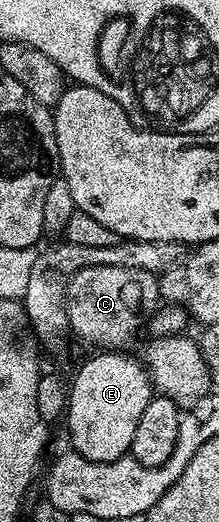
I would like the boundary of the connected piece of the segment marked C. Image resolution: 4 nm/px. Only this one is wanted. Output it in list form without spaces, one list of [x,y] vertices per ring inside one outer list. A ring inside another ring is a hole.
[[[85,267],[71,276],[67,284],[66,308],[70,333],[89,342],[97,342],[103,348],[123,348],[138,330],[142,331],[145,319],[154,314],[160,305],[159,279],[154,273],[141,268]]]

